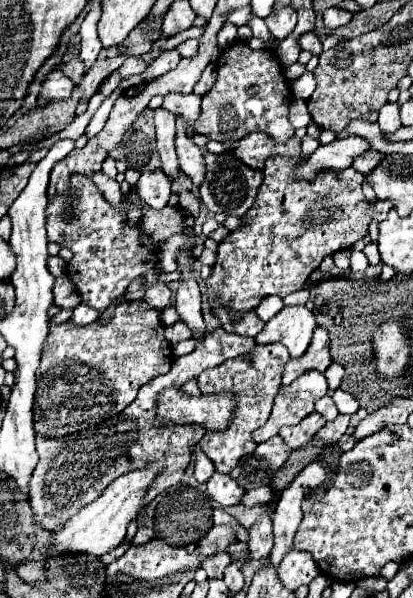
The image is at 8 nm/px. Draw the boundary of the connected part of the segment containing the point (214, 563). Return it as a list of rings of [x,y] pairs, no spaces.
[[[218,552],[216,556],[206,558],[206,560],[202,562],[202,568],[208,572],[210,578],[222,578],[222,576],[224,576],[224,570],[226,570],[226,566],[228,566],[230,562],[232,562],[232,560],[230,560],[230,556],[228,556],[226,552]]]

